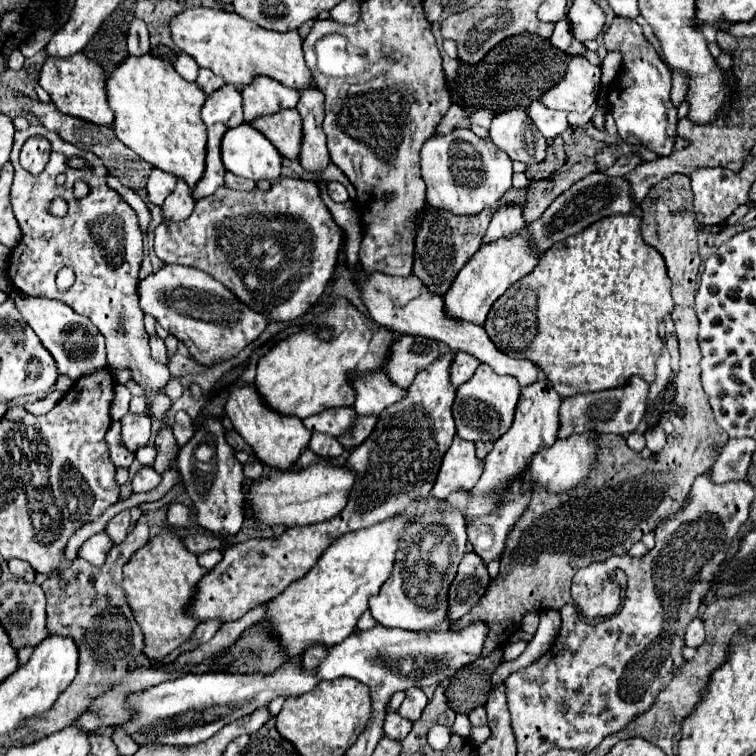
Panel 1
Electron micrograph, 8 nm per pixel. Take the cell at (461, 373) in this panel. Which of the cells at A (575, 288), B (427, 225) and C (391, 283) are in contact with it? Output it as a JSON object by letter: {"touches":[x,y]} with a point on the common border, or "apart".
{"A":"apart","B":"apart","C":{"touches":[470,355]}}

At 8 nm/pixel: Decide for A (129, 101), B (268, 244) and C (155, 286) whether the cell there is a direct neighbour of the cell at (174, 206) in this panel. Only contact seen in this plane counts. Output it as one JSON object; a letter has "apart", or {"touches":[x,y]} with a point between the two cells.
{"A":{"touches":[185,183]},"B":{"touches":[183,219]},"C":"apart"}

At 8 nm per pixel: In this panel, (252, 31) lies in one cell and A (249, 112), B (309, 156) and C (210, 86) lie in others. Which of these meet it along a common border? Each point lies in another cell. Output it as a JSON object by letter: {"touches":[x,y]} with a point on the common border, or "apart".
{"A":{"touches":[272,79]},"B":{"touches":[308,88]},"C":{"touches":[214,73]}}

